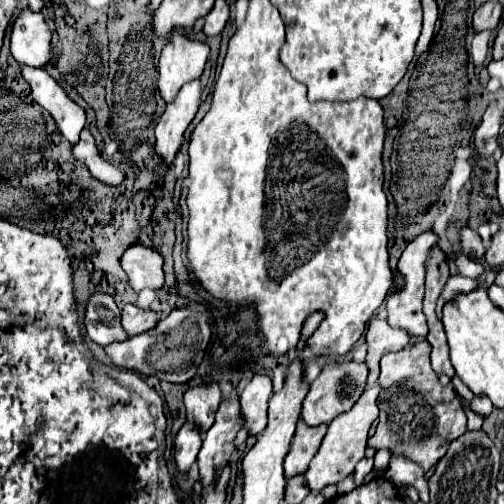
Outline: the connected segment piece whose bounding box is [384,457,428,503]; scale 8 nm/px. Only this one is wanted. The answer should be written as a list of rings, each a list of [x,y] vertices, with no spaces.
[[[392,457],[384,477],[394,485],[400,485],[400,483],[414,485],[420,493],[420,501],[428,503],[428,477],[424,469],[420,469],[420,465],[416,465],[414,461],[408,461],[406,457]]]

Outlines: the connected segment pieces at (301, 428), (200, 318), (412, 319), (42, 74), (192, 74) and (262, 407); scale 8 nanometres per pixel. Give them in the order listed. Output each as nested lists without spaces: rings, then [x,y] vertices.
[[[302,419],[298,421],[298,429],[296,429],[296,435],[292,441],[292,449],[290,449],[288,457],[284,459],[286,477],[304,475],[308,471],[308,465],[310,465],[312,457],[316,455],[316,449],[320,449],[324,433],[326,433],[326,425],[310,427]]]
[[[174,309],[172,315],[160,321],[158,327],[154,327],[152,331],[130,337],[124,343],[112,343],[104,349],[118,367],[136,371],[146,377],[156,375],[160,381],[188,383],[190,379],[196,377],[198,365],[206,355],[210,339],[212,339],[212,329],[206,315],[192,309]]]
[[[432,229],[418,235],[402,253],[400,261],[398,261],[398,277],[400,283],[398,287],[388,295],[386,299],[386,307],[388,307],[388,321],[390,325],[396,325],[406,331],[410,331],[411,336],[426,337],[428,335],[428,325],[424,313],[422,313],[422,297],[424,297],[424,277],[426,277],[426,261],[428,261],[428,253],[432,251],[434,245],[438,245],[438,233],[434,233]]]
[[[22,67],[22,75],[30,83],[36,103],[52,115],[60,133],[76,145],[76,141],[80,141],[80,131],[86,127],[86,111],[78,107],[44,69]]]
[[[178,31],[170,35],[158,63],[158,89],[166,103],[178,95],[182,85],[202,75],[208,53],[210,49],[202,41],[190,39]]]
[[[256,373],[254,379],[246,385],[246,389],[240,393],[240,407],[244,415],[244,427],[250,429],[250,435],[258,435],[268,425],[268,399],[272,395],[272,377],[264,373]]]

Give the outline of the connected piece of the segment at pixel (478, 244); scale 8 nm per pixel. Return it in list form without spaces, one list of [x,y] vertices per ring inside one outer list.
[[[470,227],[462,229],[462,251],[466,255],[470,255],[472,259],[482,259],[486,249],[482,245],[482,239],[478,235],[478,231],[472,231]]]

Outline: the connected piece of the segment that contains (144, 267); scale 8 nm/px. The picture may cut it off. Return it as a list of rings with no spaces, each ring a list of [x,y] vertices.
[[[132,245],[122,255],[122,269],[128,273],[134,291],[160,289],[164,285],[164,259],[162,255],[144,245]]]

